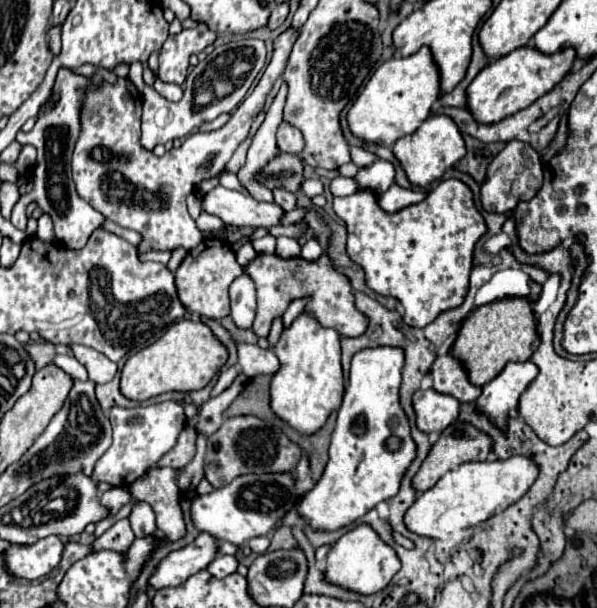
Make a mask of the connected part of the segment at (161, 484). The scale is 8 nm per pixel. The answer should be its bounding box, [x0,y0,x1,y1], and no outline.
[131,467,185,541]

